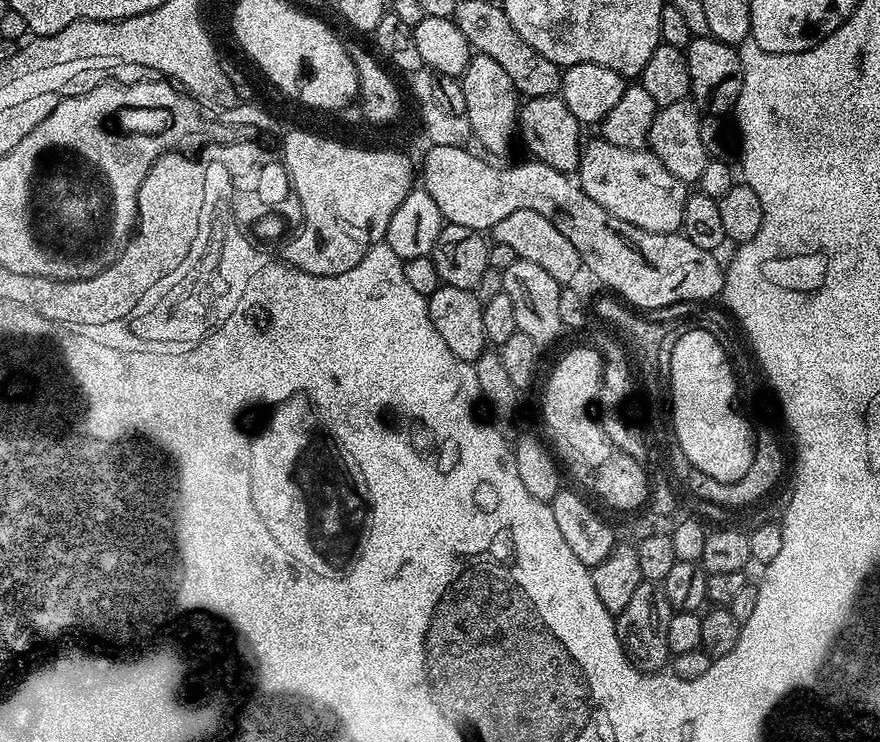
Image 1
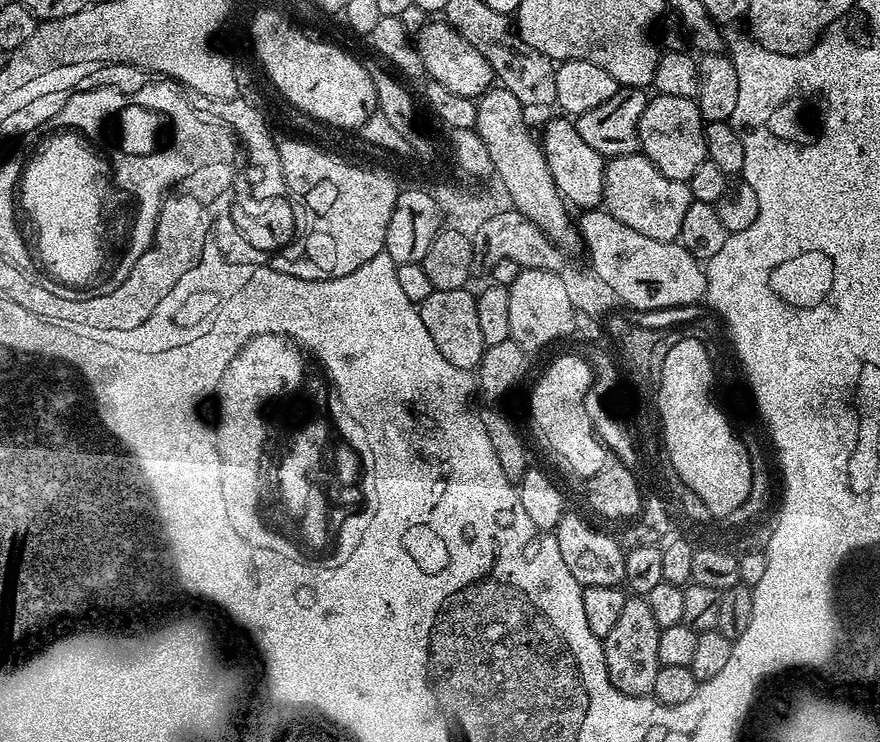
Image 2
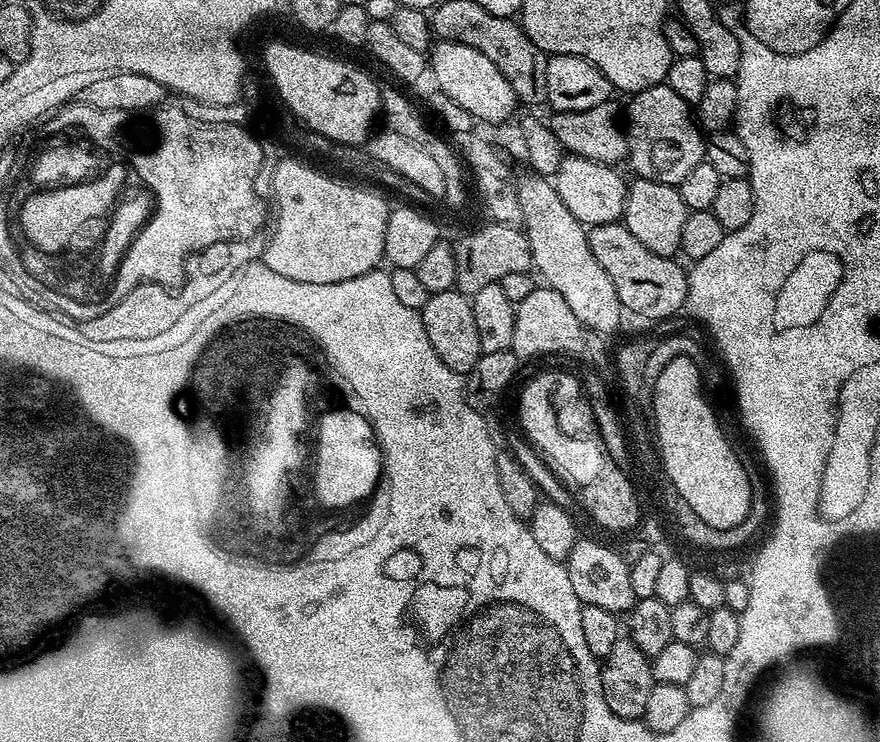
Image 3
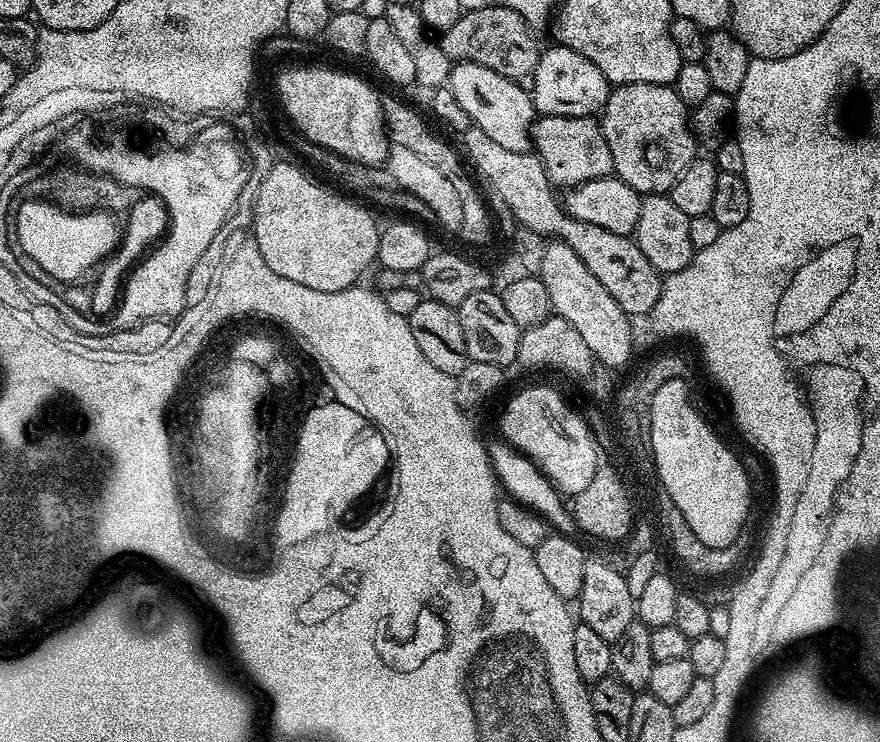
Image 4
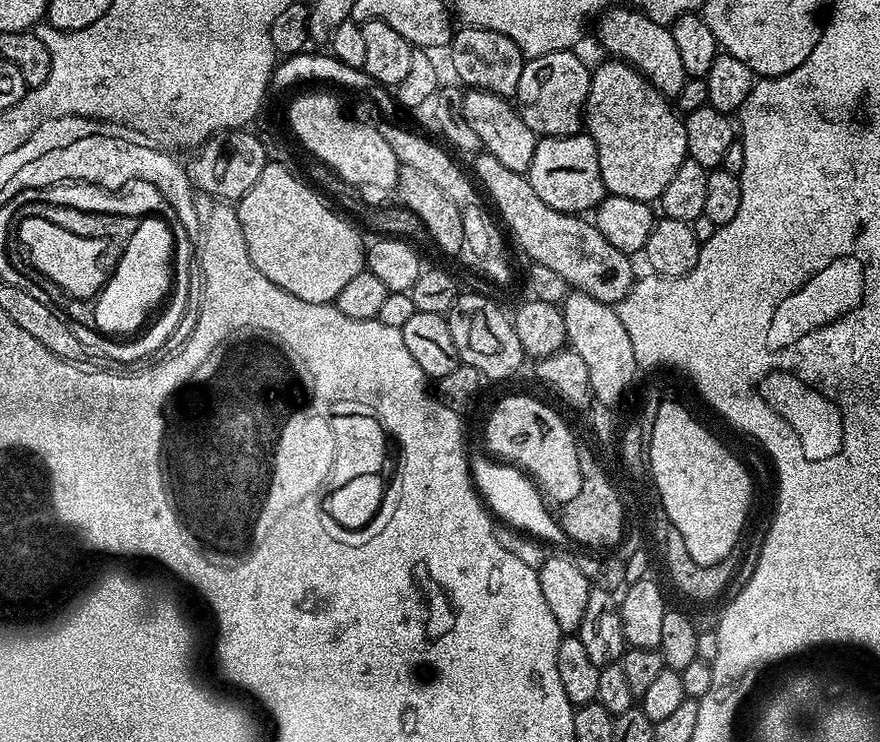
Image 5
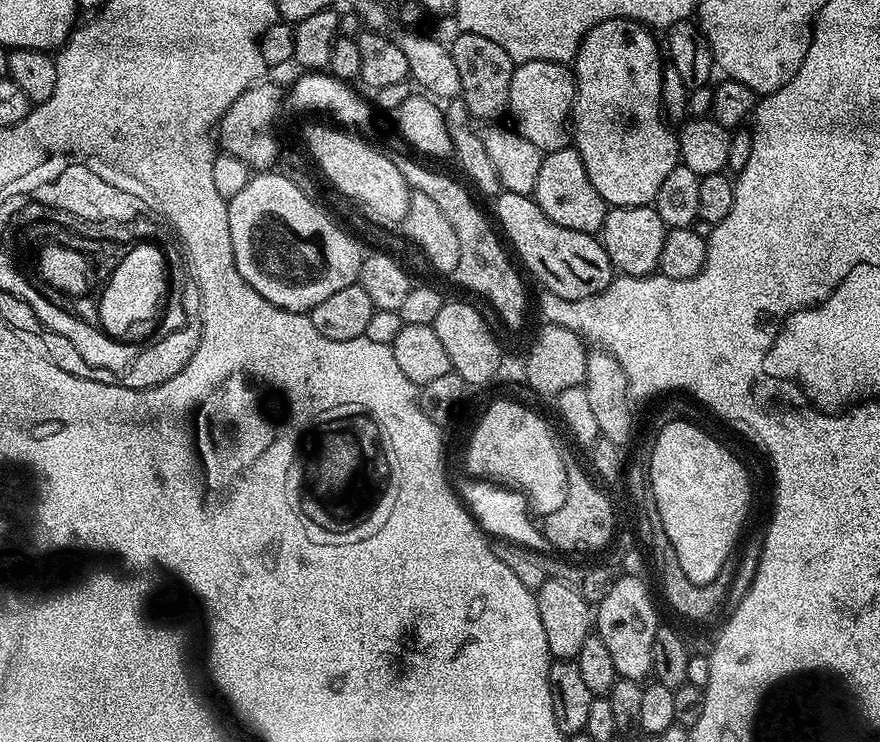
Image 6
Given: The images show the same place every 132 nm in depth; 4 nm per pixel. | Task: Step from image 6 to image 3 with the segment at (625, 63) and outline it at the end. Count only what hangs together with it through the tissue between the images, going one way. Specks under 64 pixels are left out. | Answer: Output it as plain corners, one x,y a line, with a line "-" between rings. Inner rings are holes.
667,82
655,84
635,93
626,104
626,131
628,133
627,163
632,164
635,175
641,180
653,180
663,184
679,186
682,178
694,170
694,166
705,163
705,133
694,119
693,109

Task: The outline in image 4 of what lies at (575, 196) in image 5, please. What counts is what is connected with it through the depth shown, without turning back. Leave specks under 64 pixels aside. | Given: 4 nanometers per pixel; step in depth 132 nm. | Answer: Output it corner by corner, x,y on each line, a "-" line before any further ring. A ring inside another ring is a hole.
540,116
532,125
532,138
548,182
557,189
578,188
614,173
614,158
610,158
610,146
606,146
604,130
596,116

